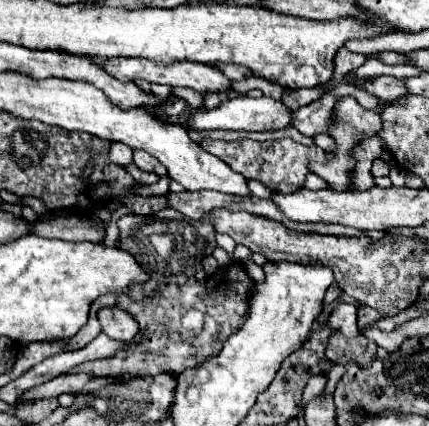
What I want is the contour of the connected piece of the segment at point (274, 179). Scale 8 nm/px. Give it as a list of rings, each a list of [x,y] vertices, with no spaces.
[[[282,138],[282,140],[268,140],[268,142],[256,142],[256,140],[242,140],[242,142],[224,142],[224,140],[210,140],[204,144],[204,148],[218,156],[222,162],[226,162],[234,172],[240,172],[246,180],[258,180],[262,182],[266,188],[270,188],[272,192],[280,192],[280,194],[288,194],[288,192],[296,192],[298,188],[304,186],[306,176],[310,174],[310,160],[318,160],[324,162],[324,150],[318,146],[304,146],[298,144],[290,138]]]

